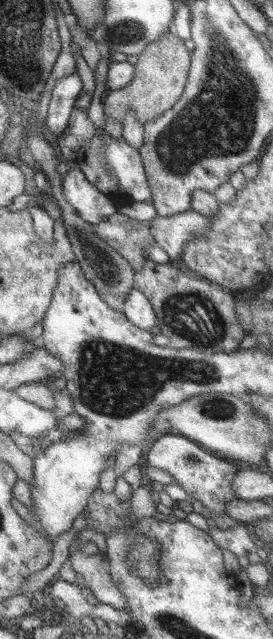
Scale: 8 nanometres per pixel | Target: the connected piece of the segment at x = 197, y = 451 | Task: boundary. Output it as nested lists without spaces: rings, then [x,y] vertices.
[[[175,432],[160,435],[147,447],[147,464],[170,474],[176,485],[186,492],[187,500],[199,500],[215,515],[225,515],[226,502],[236,498],[234,478],[239,471],[248,467],[247,463],[235,463],[204,449],[195,441]]]

